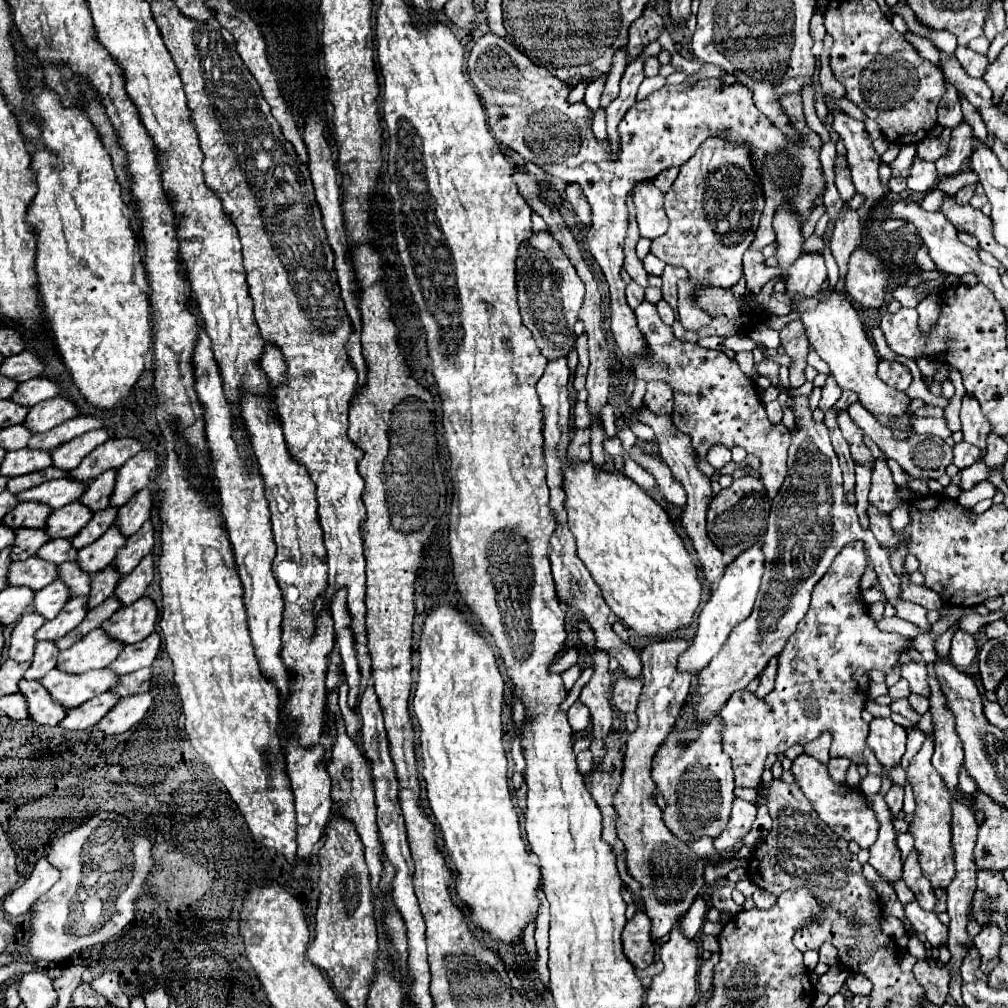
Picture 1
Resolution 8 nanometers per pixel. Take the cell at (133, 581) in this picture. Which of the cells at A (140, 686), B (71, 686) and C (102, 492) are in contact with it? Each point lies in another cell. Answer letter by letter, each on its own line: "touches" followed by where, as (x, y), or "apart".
A: apart
B: apart
C: apart

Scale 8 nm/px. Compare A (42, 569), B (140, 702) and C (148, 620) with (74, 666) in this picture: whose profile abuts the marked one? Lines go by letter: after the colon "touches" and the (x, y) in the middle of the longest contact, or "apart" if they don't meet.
A: apart
B: apart
C: touches (110, 636)

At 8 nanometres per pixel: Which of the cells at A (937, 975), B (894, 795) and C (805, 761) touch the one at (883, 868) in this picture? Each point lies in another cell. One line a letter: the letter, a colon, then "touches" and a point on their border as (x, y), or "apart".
A: apart
B: touches (888, 808)
C: touches (876, 819)

